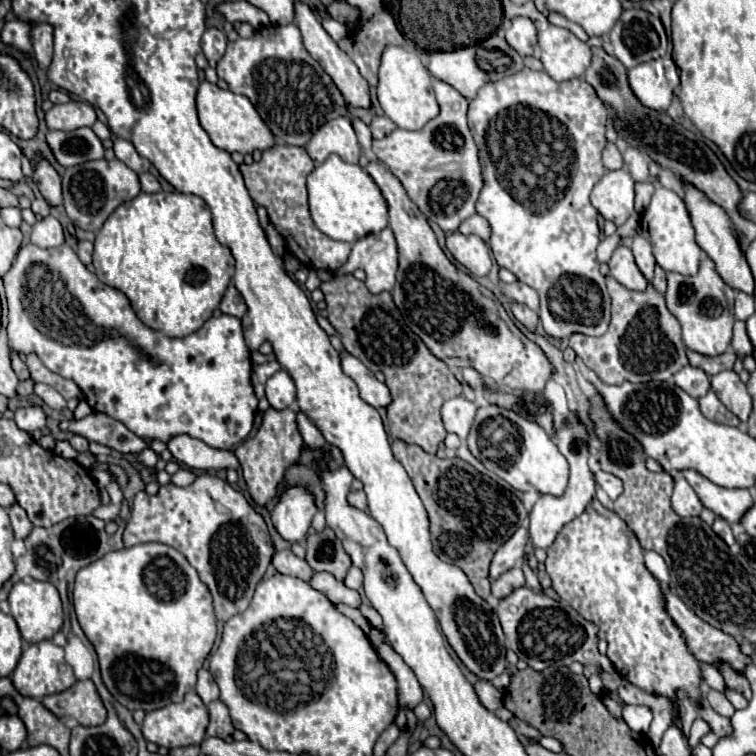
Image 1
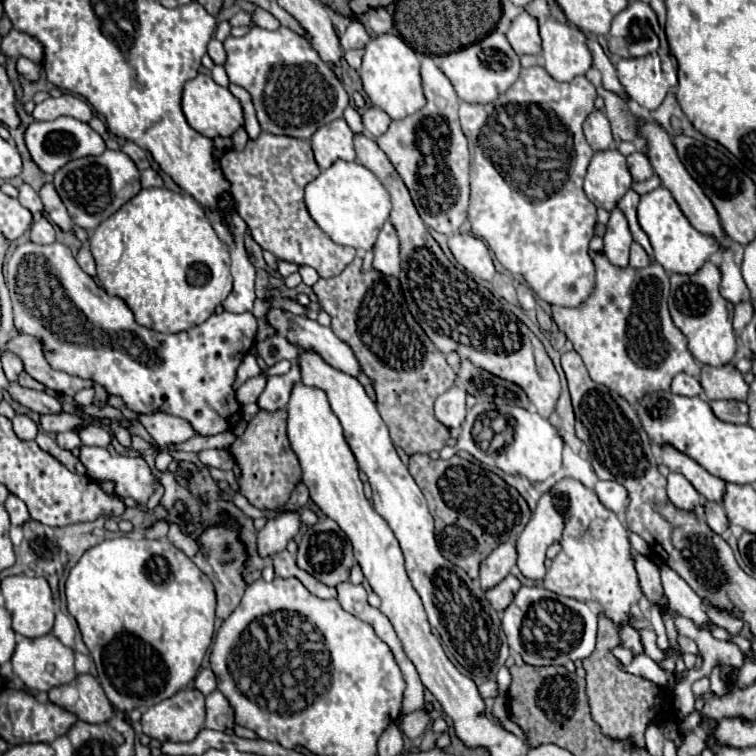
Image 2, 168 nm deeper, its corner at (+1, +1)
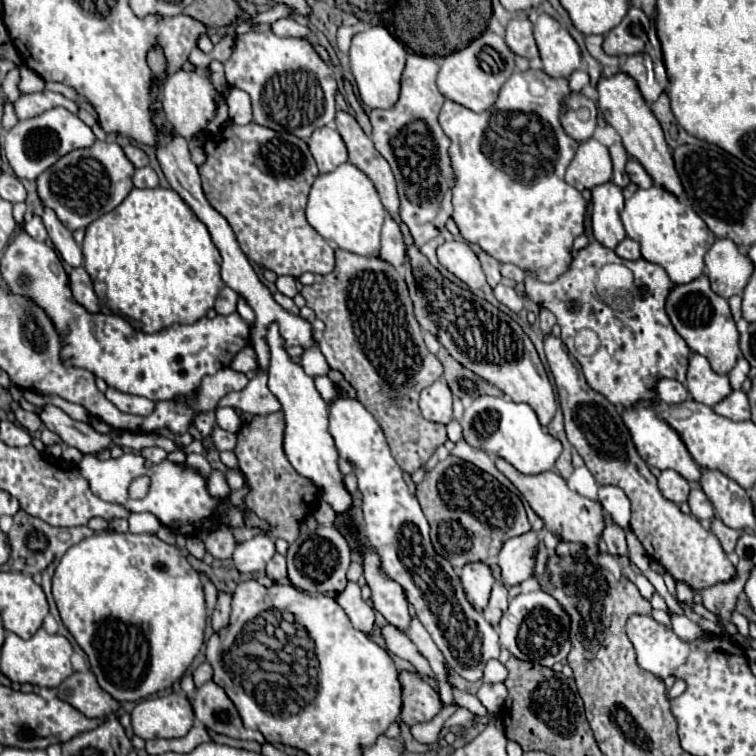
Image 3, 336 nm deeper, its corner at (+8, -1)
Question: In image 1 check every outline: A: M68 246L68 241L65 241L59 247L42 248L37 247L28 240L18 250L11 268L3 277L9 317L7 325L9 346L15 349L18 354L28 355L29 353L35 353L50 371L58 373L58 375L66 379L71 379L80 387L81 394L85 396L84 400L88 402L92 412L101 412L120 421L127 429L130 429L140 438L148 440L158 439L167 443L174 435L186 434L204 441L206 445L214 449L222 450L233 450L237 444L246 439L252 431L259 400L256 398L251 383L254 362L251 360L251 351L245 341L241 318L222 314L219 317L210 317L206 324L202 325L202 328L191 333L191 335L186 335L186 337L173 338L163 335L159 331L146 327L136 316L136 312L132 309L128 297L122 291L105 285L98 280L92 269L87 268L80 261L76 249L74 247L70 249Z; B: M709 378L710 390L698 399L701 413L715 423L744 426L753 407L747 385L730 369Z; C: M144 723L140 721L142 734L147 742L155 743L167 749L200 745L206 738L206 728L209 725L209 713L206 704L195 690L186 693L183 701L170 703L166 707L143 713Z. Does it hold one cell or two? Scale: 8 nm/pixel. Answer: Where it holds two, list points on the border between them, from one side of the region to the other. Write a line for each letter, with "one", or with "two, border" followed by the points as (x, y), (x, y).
A: one
B: two, border (710, 389), (738, 418), (742, 425)
C: one

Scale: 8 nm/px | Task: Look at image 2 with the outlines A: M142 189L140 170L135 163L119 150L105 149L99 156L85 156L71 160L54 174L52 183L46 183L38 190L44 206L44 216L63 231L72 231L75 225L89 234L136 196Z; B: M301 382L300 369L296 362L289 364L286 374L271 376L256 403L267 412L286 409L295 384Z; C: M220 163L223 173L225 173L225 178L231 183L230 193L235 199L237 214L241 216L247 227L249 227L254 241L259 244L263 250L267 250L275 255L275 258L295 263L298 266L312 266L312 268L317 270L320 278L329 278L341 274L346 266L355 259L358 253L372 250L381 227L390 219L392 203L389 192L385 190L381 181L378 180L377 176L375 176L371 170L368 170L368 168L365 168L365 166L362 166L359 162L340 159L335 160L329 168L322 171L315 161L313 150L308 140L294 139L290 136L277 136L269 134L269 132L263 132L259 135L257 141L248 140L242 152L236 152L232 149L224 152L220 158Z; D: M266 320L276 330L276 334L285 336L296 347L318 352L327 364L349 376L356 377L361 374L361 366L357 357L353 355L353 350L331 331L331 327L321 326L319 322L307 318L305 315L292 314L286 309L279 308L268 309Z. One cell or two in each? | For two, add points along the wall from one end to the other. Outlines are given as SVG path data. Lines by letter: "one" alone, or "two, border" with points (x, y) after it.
A: two, border (52, 182), (66, 212), (74, 224)
B: one
C: two, border (322, 171), (303, 189), (306, 210), (310, 217), (336, 243), (352, 246), (358, 252)
D: one

